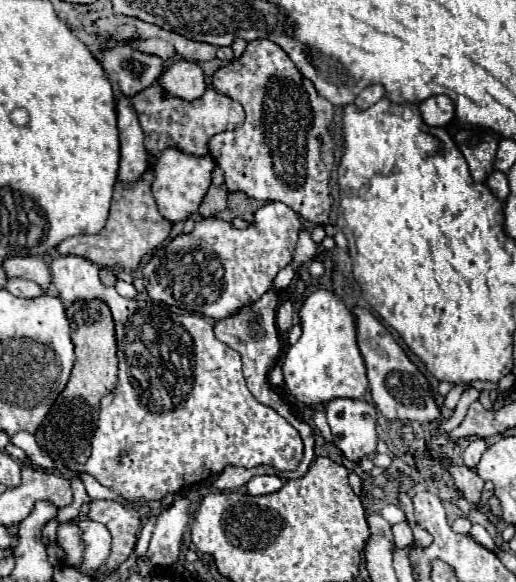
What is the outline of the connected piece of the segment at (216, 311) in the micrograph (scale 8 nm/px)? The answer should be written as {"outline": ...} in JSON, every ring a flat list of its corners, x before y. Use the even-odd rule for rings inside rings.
{"outline":[[278,201,262,205,254,213,254,221,246,229,234,229,232,223,218,217,204,217,196,223,192,233,180,233,166,247,154,251,154,255,142,269,146,293,154,301,176,305,180,309,188,309,204,317,212,317,216,321,232,317,242,307,258,301,268,291,276,273,292,263,292,253,296,249,300,227,300,217,290,207]]}

